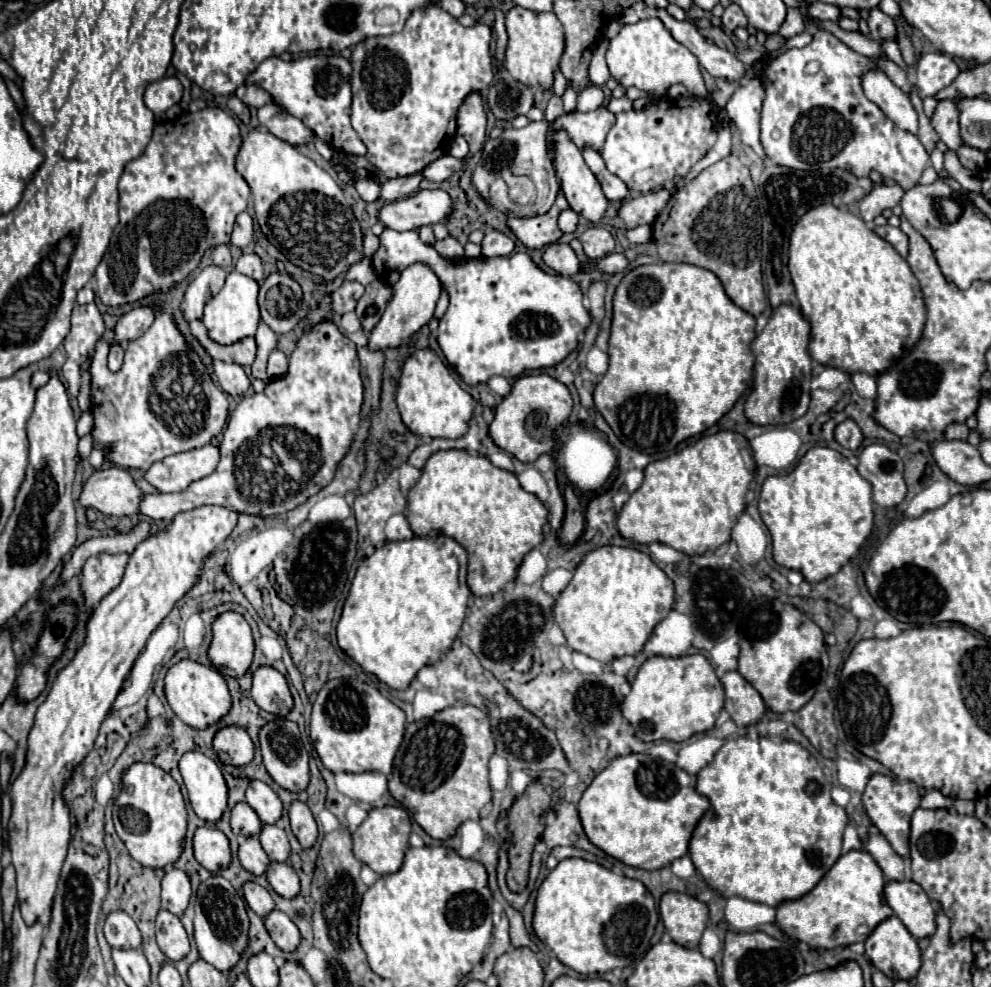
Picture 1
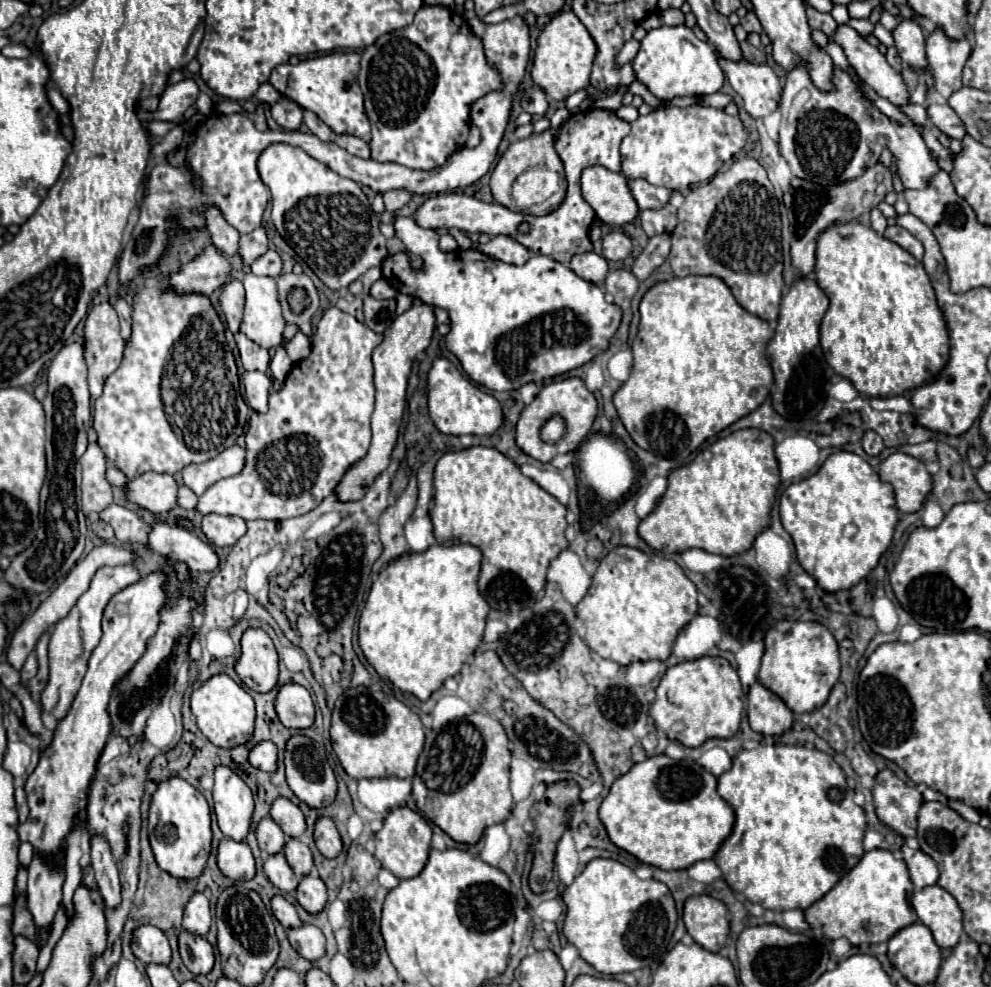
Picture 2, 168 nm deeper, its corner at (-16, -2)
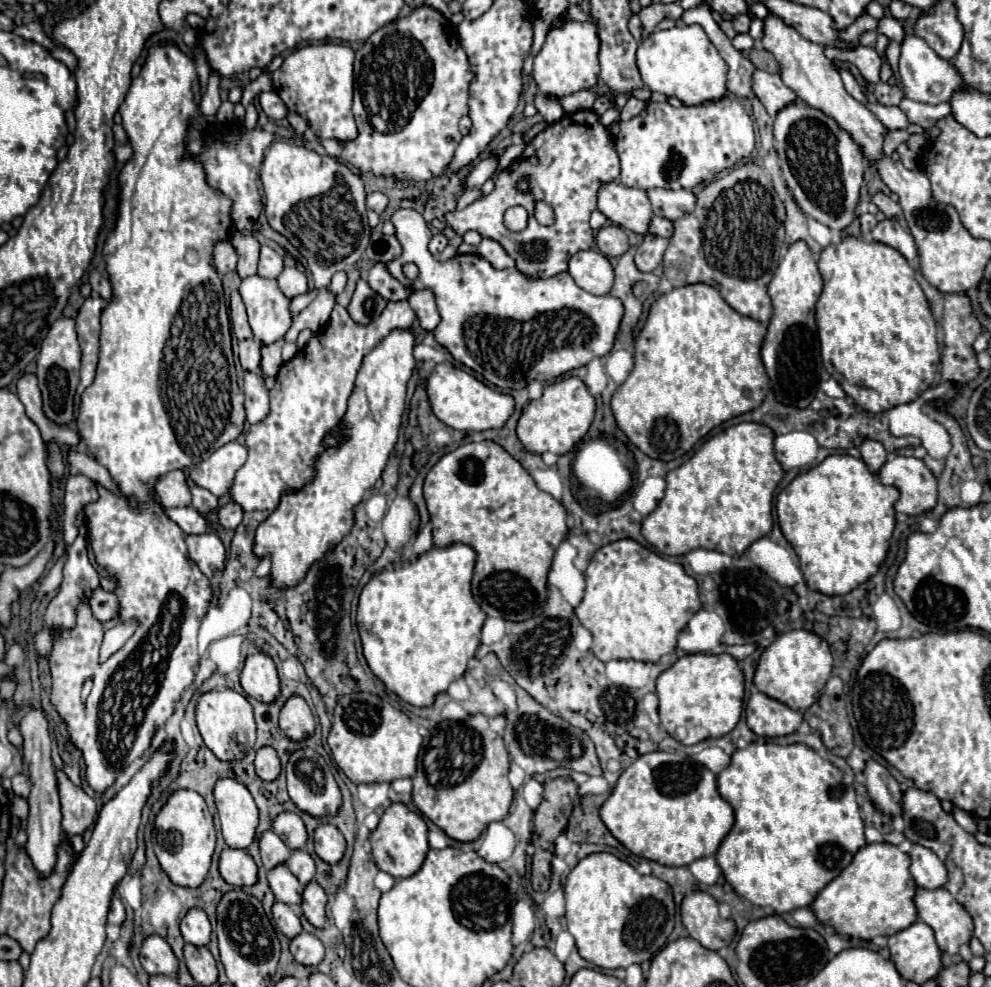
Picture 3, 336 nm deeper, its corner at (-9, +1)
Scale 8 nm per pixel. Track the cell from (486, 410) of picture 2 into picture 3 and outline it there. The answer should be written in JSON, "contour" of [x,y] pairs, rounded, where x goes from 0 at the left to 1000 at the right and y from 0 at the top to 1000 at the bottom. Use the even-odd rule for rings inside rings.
{"contour":[[[445,367],[439,371],[439,375],[431,385],[431,399],[437,419],[457,436],[487,438],[493,434],[506,434],[512,428],[512,424],[518,419],[518,403],[514,399],[504,399],[495,395],[493,391],[489,391],[469,375],[453,367]]]}

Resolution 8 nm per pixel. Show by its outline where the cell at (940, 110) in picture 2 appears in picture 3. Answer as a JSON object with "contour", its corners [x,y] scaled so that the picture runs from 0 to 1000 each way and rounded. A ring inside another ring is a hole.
{"contour":[[[911,99],[907,109],[915,116],[917,124],[931,128],[933,132],[943,130],[948,122],[952,122],[954,118],[960,116],[960,109],[956,103],[952,105],[931,105],[931,103],[923,103],[917,99]]]}

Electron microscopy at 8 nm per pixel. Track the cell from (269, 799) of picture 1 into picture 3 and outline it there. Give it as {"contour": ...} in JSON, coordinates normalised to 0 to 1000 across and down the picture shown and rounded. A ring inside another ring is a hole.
{"contour":[[[284,823],[275,831],[275,841],[282,845],[282,849],[296,861],[304,859],[310,853],[310,843],[306,831],[296,823]]]}

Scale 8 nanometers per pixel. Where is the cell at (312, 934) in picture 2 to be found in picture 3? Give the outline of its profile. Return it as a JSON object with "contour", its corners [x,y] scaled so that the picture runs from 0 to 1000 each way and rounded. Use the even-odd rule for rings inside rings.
{"contour":[[[304,944],[294,952],[294,965],[298,973],[308,979],[320,979],[328,969],[324,952],[312,944]]]}

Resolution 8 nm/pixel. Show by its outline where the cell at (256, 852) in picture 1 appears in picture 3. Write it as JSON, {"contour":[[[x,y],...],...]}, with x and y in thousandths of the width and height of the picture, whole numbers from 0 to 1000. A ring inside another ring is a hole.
{"contour":[[[280,875],[277,879],[273,879],[269,883],[269,892],[282,914],[288,914],[288,916],[304,914],[304,896],[288,875]]]}

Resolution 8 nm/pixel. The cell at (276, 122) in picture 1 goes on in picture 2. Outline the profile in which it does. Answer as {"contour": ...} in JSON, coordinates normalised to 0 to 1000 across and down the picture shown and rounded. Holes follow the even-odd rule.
{"contour":[[[283,98],[274,106],[274,119],[283,129],[287,129],[291,133],[297,133],[305,125],[305,108],[291,98]]]}

